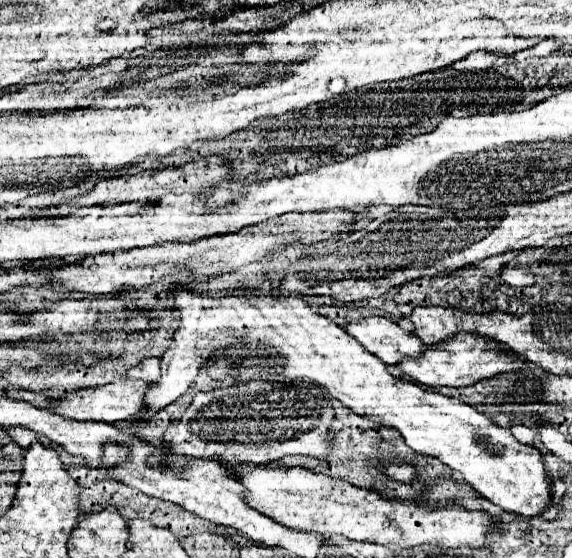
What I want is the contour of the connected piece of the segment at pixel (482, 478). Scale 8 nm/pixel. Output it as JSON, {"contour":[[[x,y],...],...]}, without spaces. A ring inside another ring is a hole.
{"contour":[[[270,280],[262,282],[262,286],[250,296],[236,294],[234,290],[222,296],[196,296],[188,290],[172,294],[180,314],[180,328],[176,330],[170,350],[186,350],[190,358],[168,358],[168,352],[162,356],[162,374],[158,378],[160,392],[156,392],[152,384],[144,398],[146,406],[134,414],[132,420],[152,420],[162,408],[188,390],[200,370],[192,358],[200,358],[208,364],[214,352],[228,352],[228,348],[232,348],[238,358],[264,358],[268,348],[270,354],[278,352],[282,356],[286,364],[284,376],[288,380],[316,382],[358,416],[368,416],[380,426],[396,428],[410,450],[434,456],[460,472],[466,484],[504,512],[532,518],[550,508],[550,480],[544,470],[542,454],[534,446],[520,444],[512,436],[510,428],[498,426],[492,418],[462,400],[426,392],[414,382],[390,376],[386,366],[374,354],[364,350],[356,338],[346,334],[346,330],[336,326],[332,320],[314,314],[302,298],[284,298],[276,294]],[[240,342],[250,346],[236,346]]]}

